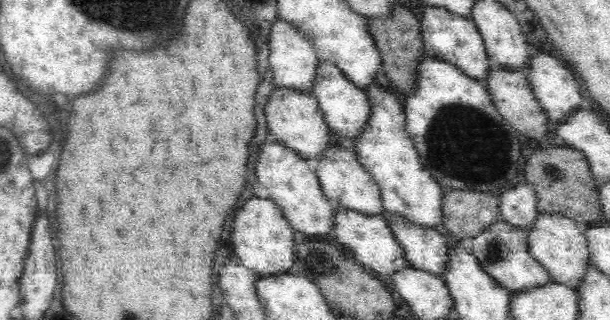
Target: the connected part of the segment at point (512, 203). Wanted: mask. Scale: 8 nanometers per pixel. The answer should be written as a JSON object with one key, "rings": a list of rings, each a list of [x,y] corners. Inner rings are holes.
{"rings":[[[521,179],[505,188],[499,200],[500,217],[511,225],[526,229],[538,216],[534,188]]]}

